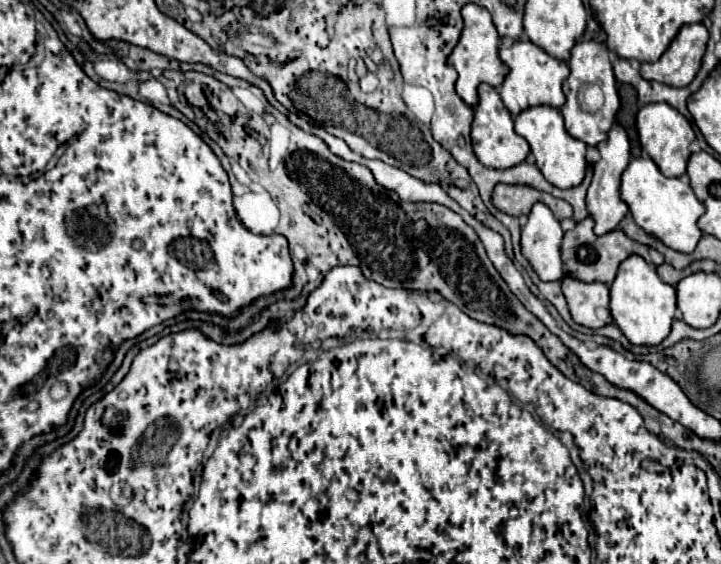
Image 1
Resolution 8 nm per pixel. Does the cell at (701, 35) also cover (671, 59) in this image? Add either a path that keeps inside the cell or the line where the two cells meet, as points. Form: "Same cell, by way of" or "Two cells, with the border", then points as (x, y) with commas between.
Same cell, by way of (681, 39)

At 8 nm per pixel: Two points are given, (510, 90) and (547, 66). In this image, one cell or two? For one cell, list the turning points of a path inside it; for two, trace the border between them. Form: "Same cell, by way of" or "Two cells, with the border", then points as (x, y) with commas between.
Same cell, by way of (507, 87)

